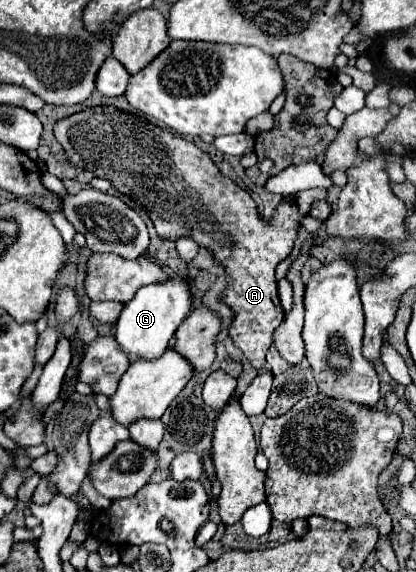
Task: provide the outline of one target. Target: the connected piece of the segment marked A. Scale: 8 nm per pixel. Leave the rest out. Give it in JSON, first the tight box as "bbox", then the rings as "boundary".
{"bbox":[55,107,327,369],"boundary":[[[117,107],[83,109],[55,123],[55,139],[61,143],[67,159],[75,167],[91,171],[95,177],[107,179],[119,193],[131,197],[137,205],[141,205],[155,223],[159,237],[169,241],[189,237],[199,247],[205,247],[213,255],[215,263],[221,265],[227,273],[227,287],[221,293],[221,301],[229,305],[235,315],[229,325],[229,337],[233,339],[235,347],[243,351],[251,367],[261,369],[265,365],[265,353],[271,347],[271,335],[285,317],[285,311],[277,295],[275,267],[293,251],[301,219],[315,201],[327,199],[327,189],[309,189],[285,197],[267,223],[257,213],[257,205],[251,199],[251,195],[237,183],[233,183],[229,177],[225,177],[207,153],[203,153],[191,141],[177,137],[167,129],[151,125],[147,119],[139,115],[121,111]]]}

